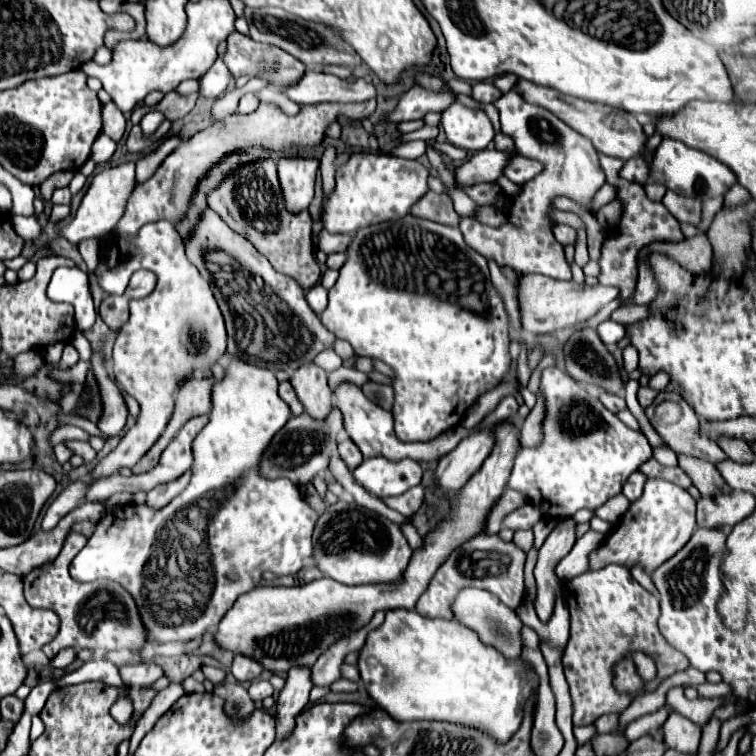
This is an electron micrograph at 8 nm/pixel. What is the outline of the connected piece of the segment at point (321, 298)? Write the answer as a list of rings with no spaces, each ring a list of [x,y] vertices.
[[[319,283],[307,291],[305,299],[307,299],[307,303],[311,305],[311,309],[313,309],[317,315],[327,307],[327,291],[325,291],[323,285],[319,285]]]

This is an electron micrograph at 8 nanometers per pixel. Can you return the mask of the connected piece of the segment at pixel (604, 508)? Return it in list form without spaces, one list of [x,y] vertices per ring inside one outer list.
[[[619,493],[619,495],[611,497],[605,505],[601,505],[595,513],[597,513],[597,517],[601,517],[601,519],[607,521],[607,523],[615,523],[615,521],[627,511],[629,505],[631,505],[631,503],[627,501],[627,497]]]

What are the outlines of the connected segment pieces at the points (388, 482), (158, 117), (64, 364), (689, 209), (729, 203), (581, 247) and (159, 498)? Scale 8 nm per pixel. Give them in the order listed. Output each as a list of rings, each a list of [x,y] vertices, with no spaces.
[[[371,457],[353,471],[353,477],[377,497],[393,497],[419,485],[421,473],[423,471],[419,463],[413,459],[401,459],[399,463],[391,463],[387,459]]]
[[[149,111],[149,113],[145,113],[143,119],[141,119],[143,133],[145,133],[145,135],[151,135],[151,133],[159,127],[161,121],[163,121],[163,115],[161,115],[159,111]]]
[[[65,345],[65,349],[63,349],[63,359],[61,359],[61,363],[57,365],[59,369],[69,369],[69,367],[73,367],[77,363],[77,349],[73,347],[73,345]]]
[[[667,191],[663,197],[663,205],[669,209],[669,213],[675,219],[679,219],[683,223],[697,225],[701,221],[701,201],[699,199]]]
[[[737,183],[727,191],[723,207],[739,207],[739,203],[747,203],[747,199],[751,199],[749,191]]]
[[[579,231],[579,243],[577,243],[577,249],[575,249],[575,263],[583,269],[585,263],[589,261],[589,255],[587,255],[587,241],[585,241],[585,231]]]
[[[185,473],[185,475],[181,475],[179,479],[175,479],[175,483],[167,483],[167,485],[163,485],[163,487],[151,489],[151,491],[147,493],[147,501],[145,501],[145,503],[147,503],[149,507],[153,507],[153,509],[165,507],[173,497],[177,497],[177,495],[187,487],[189,479],[191,479],[191,473]]]

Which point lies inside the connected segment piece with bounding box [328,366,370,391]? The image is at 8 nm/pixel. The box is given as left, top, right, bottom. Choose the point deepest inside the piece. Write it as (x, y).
(342, 374)

